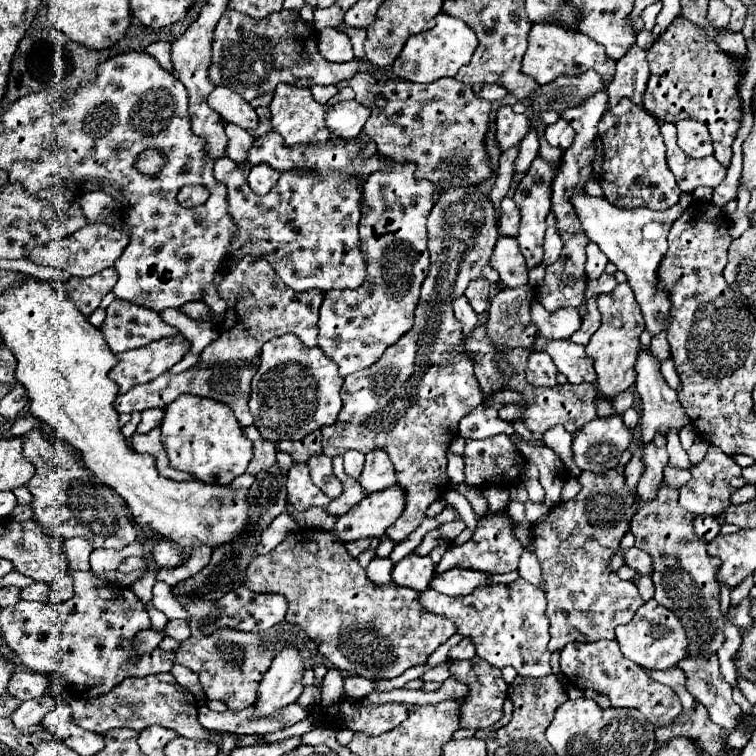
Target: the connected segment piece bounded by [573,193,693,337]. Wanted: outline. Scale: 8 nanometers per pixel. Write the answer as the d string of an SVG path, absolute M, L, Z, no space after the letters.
M581 193L573 197L575 211L585 227L585 233L591 241L599 245L599 249L607 255L607 259L617 267L617 271L627 275L627 283L631 285L635 299L643 311L647 331L655 337L665 331L671 323L671 301L665 289L659 289L659 265L667 253L667 235L675 219L691 205L693 195L683 193L679 205L673 205L667 211L651 211L651 209L619 209L611 205L603 197L589 197Z

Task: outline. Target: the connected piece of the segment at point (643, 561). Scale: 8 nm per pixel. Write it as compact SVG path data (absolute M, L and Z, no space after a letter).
M633 547L625 551L625 563L633 569L637 569L637 573L641 575L651 575L653 573L653 565L651 565L651 555Z

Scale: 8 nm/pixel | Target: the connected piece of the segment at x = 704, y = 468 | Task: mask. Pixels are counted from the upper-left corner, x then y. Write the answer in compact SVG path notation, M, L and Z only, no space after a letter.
M711 445L703 461L691 467L691 479L687 481L687 485L679 489L679 505L683 505L695 515L705 513L705 515L717 517L725 513L727 507L731 505L731 493L741 489L743 485L745 485L745 479L741 477L741 467L733 461L733 457L725 455L719 447Z

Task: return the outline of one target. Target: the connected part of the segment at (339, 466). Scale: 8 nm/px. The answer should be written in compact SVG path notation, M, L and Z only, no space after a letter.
M335 457L333 459L333 469L335 469L335 475L341 479L343 483L343 495L333 499L329 505L327 505L327 511L331 515L343 515L347 511L351 511L361 499L367 497L365 489L361 487L361 483L353 477L349 477L345 471L343 471L343 457Z

